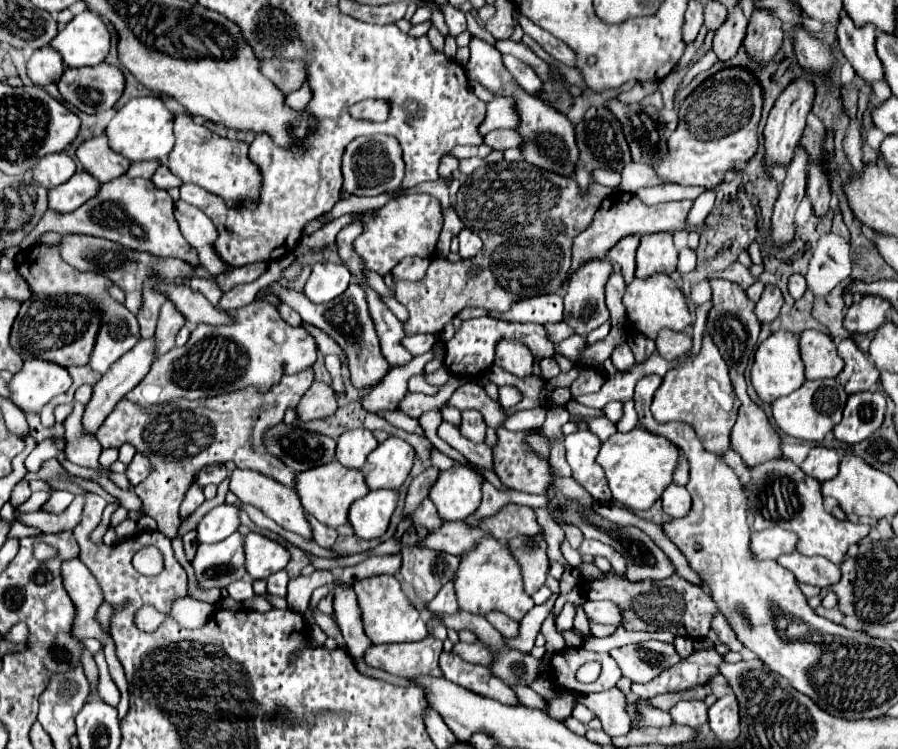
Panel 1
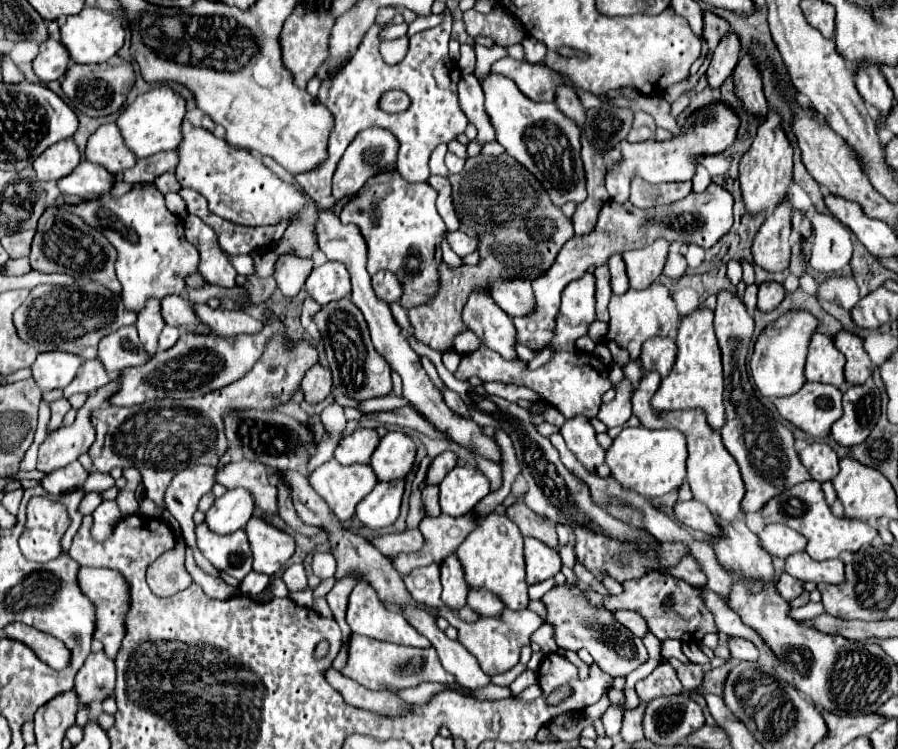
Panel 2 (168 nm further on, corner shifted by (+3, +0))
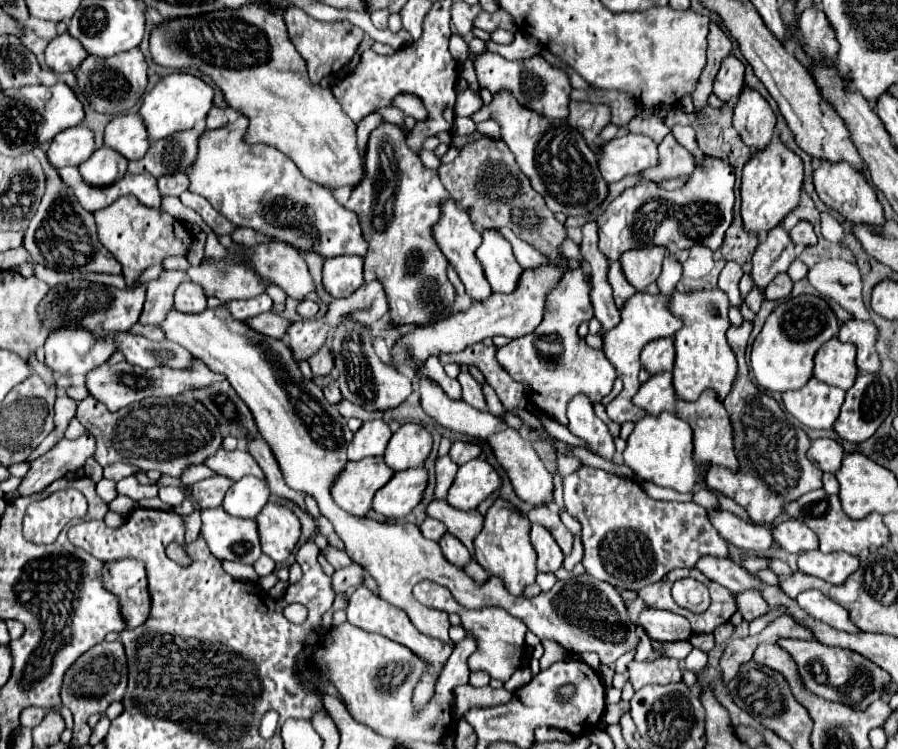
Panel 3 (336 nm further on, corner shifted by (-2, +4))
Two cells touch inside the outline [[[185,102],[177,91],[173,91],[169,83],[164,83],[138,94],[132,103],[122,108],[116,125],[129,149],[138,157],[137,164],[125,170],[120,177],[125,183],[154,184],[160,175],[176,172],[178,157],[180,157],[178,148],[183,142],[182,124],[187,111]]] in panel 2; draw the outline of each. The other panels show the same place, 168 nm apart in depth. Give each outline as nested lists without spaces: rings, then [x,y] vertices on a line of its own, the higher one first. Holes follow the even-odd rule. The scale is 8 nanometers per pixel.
[[[164,83],[138,94],[132,103],[122,108],[116,125],[135,156],[145,158],[160,151],[178,150],[179,144],[183,142],[182,124],[184,124],[185,111],[187,111],[185,102],[177,91],[173,91],[169,83]]]
[[[178,150],[160,151],[150,157],[138,158],[133,168],[125,170],[120,177],[125,183],[154,184],[160,175],[176,172],[180,152]]]

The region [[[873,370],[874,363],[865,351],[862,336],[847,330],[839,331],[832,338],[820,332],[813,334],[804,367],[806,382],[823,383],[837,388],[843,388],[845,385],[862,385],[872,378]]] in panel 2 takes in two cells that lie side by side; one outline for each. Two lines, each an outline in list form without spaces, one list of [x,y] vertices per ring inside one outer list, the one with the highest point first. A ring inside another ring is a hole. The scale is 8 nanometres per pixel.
[[[842,330],[832,337],[835,347],[846,357],[844,366],[845,385],[862,385],[873,376],[874,363],[864,348],[863,337]]]
[[[813,334],[806,355],[804,376],[806,382],[823,383],[833,387],[845,387],[844,366],[846,357],[835,347],[828,335]]]

